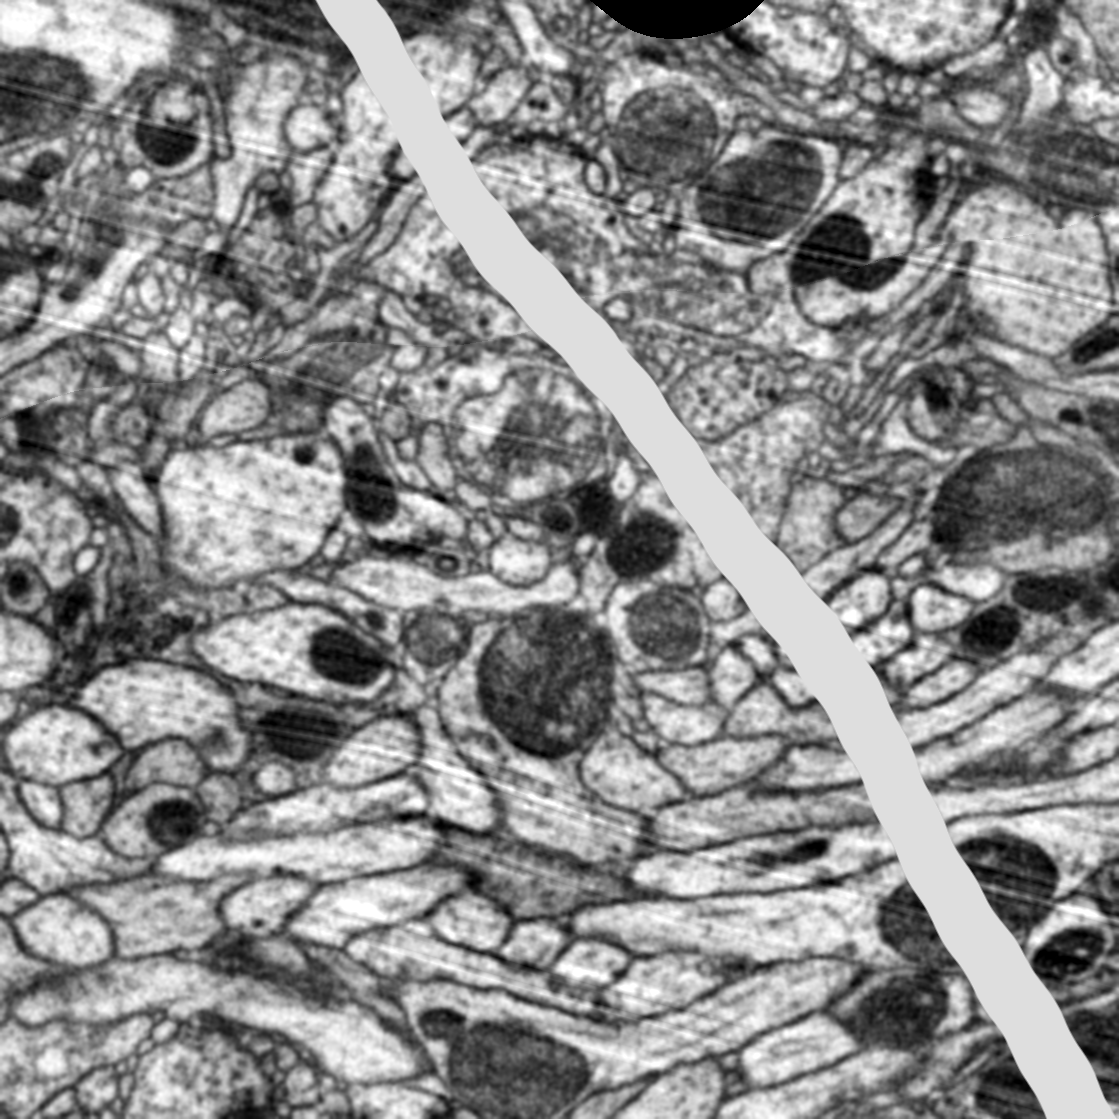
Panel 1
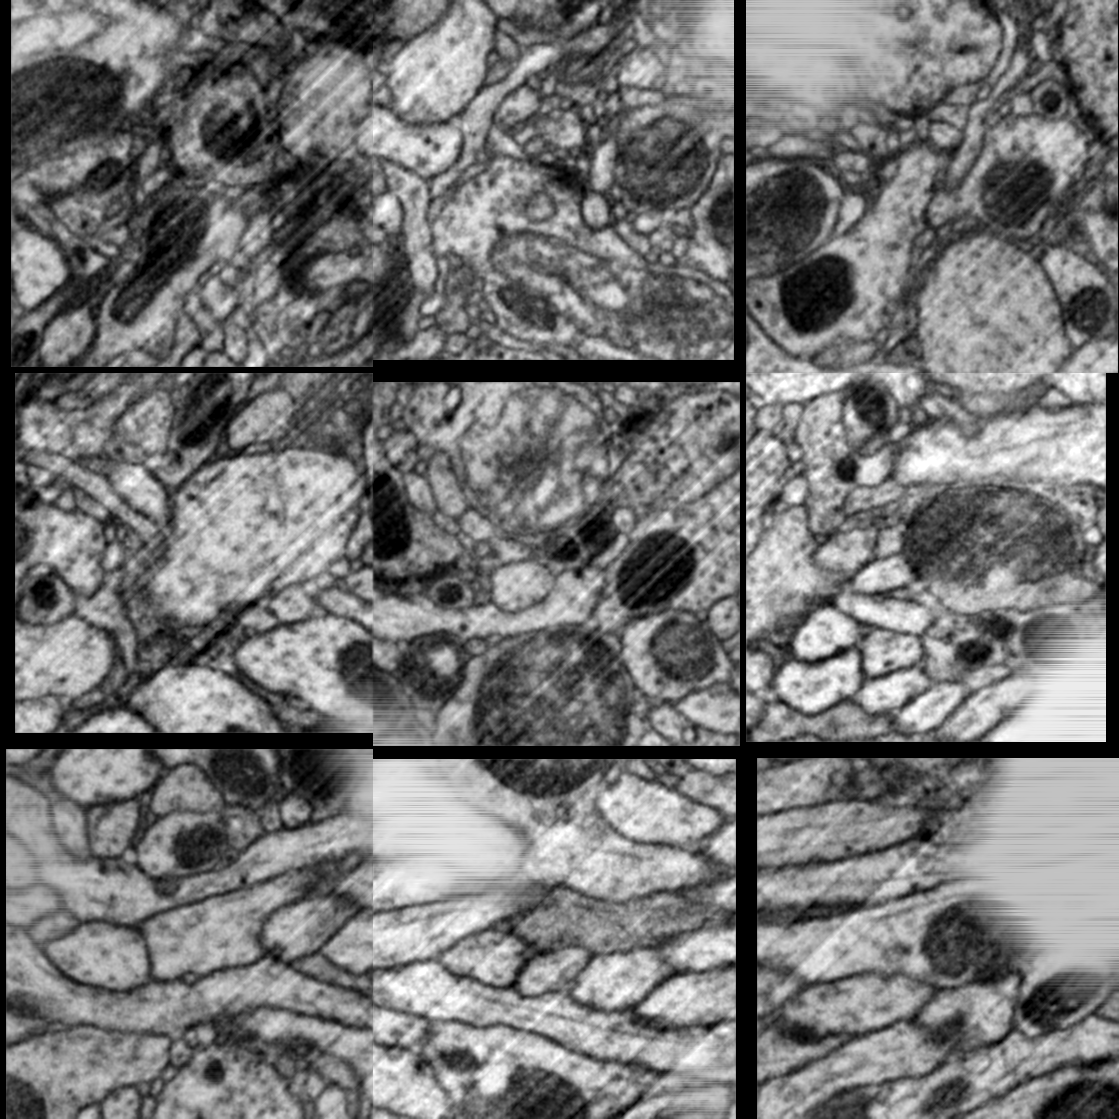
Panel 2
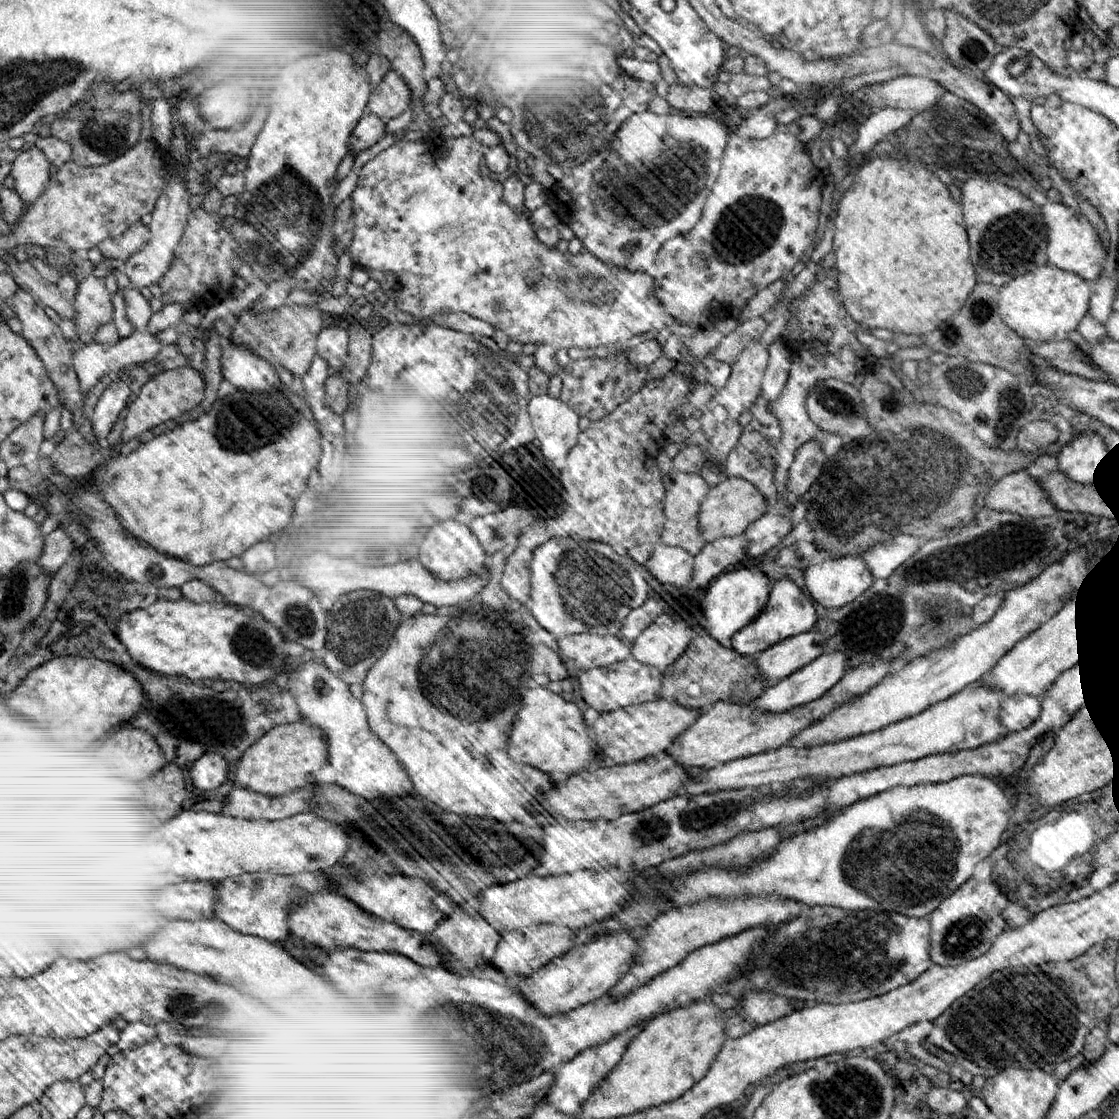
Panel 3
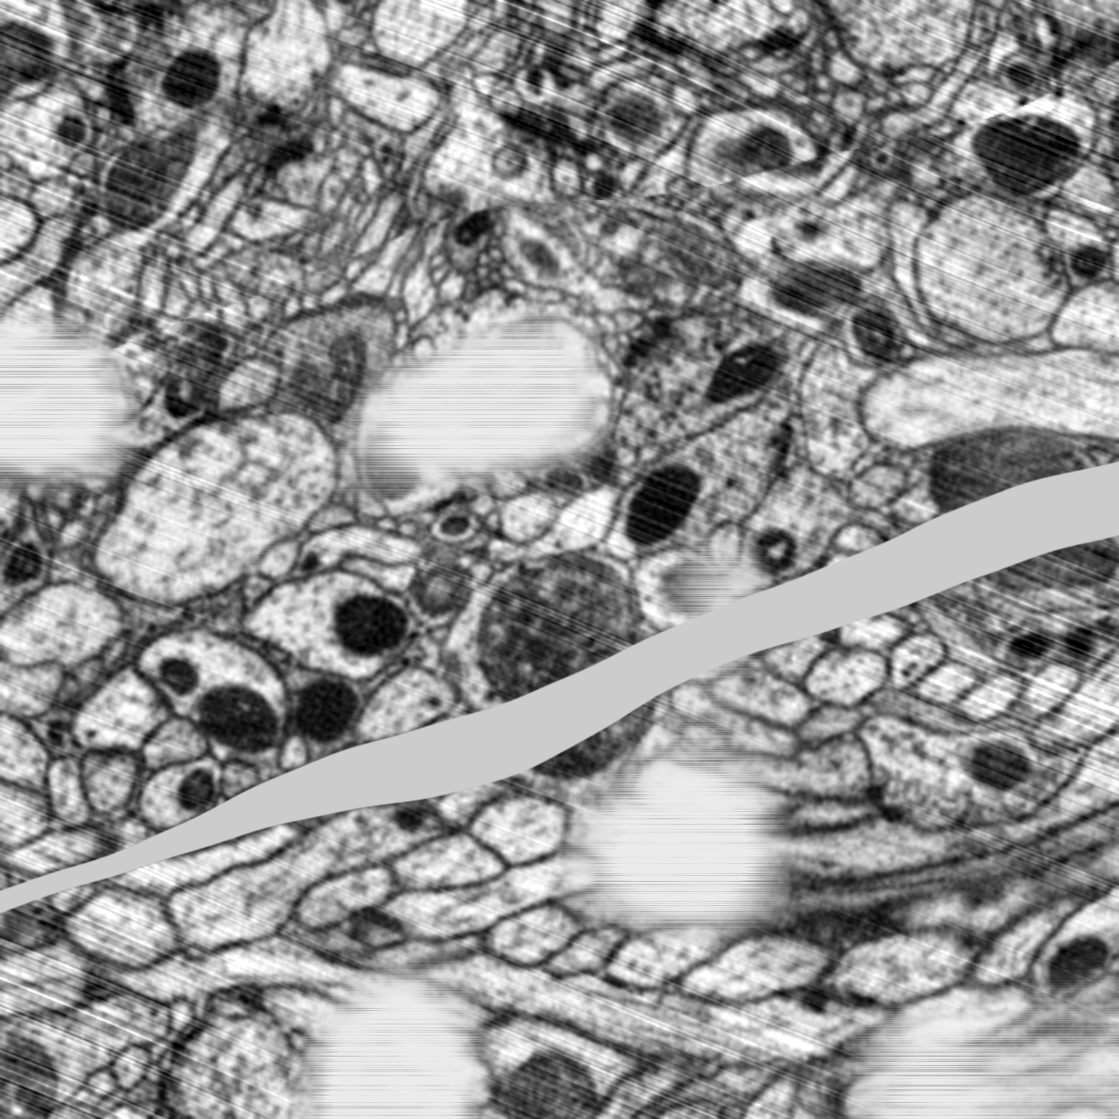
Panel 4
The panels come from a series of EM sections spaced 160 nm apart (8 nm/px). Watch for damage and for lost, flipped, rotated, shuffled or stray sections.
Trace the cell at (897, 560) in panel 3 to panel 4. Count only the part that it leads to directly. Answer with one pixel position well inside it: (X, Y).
(864, 540)

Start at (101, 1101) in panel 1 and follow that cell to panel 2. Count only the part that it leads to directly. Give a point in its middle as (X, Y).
(122, 1107)

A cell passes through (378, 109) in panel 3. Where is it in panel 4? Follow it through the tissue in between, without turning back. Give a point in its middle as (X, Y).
(502, 48)

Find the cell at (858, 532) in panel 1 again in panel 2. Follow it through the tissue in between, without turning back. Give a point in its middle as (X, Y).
(847, 552)

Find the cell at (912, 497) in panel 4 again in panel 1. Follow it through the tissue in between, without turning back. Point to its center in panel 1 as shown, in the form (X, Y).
(919, 536)

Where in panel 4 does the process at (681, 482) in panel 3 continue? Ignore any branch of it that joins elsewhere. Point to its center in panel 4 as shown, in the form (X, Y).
(790, 531)

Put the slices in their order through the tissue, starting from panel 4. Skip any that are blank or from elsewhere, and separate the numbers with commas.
4, 2, 1, 3

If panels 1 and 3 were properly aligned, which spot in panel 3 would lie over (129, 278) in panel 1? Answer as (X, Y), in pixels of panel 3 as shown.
(78, 272)

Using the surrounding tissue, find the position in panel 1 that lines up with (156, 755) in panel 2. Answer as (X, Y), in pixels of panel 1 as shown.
(129, 734)

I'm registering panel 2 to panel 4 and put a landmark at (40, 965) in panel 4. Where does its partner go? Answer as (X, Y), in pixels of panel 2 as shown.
(39, 997)

